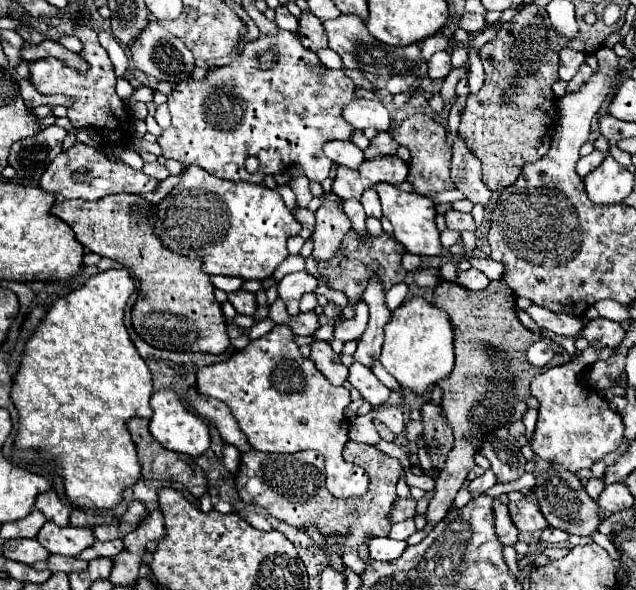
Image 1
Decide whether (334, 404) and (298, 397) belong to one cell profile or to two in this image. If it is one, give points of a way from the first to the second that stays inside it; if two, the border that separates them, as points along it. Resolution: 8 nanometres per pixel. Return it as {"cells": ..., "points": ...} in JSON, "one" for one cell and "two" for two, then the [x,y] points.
{"cells":"one","points":[[312,410]]}

